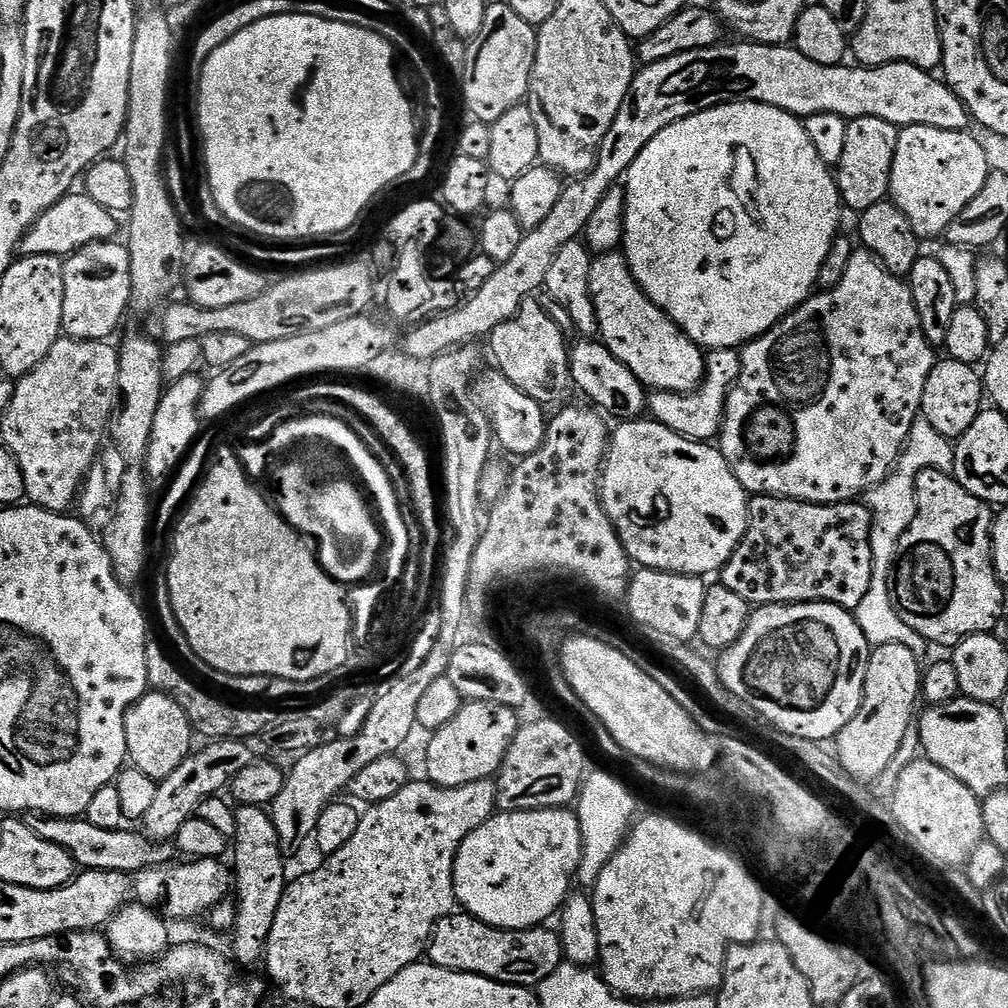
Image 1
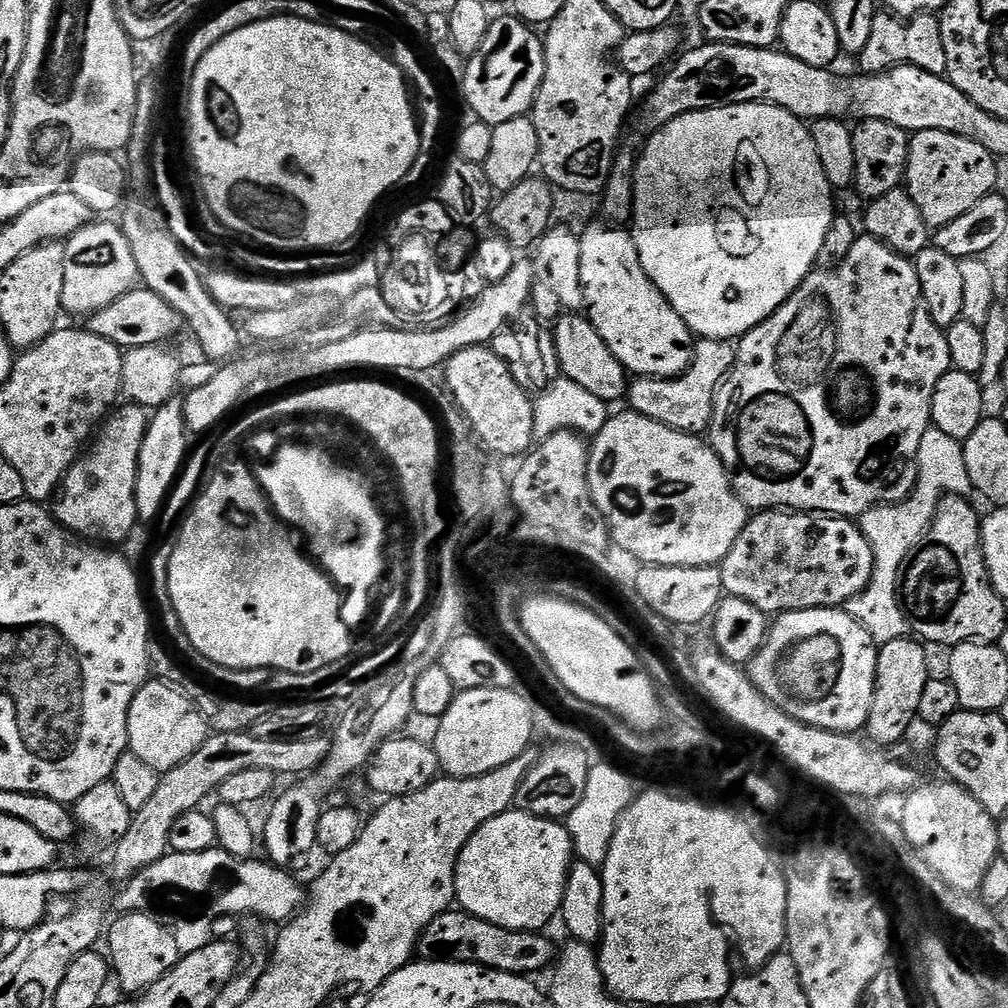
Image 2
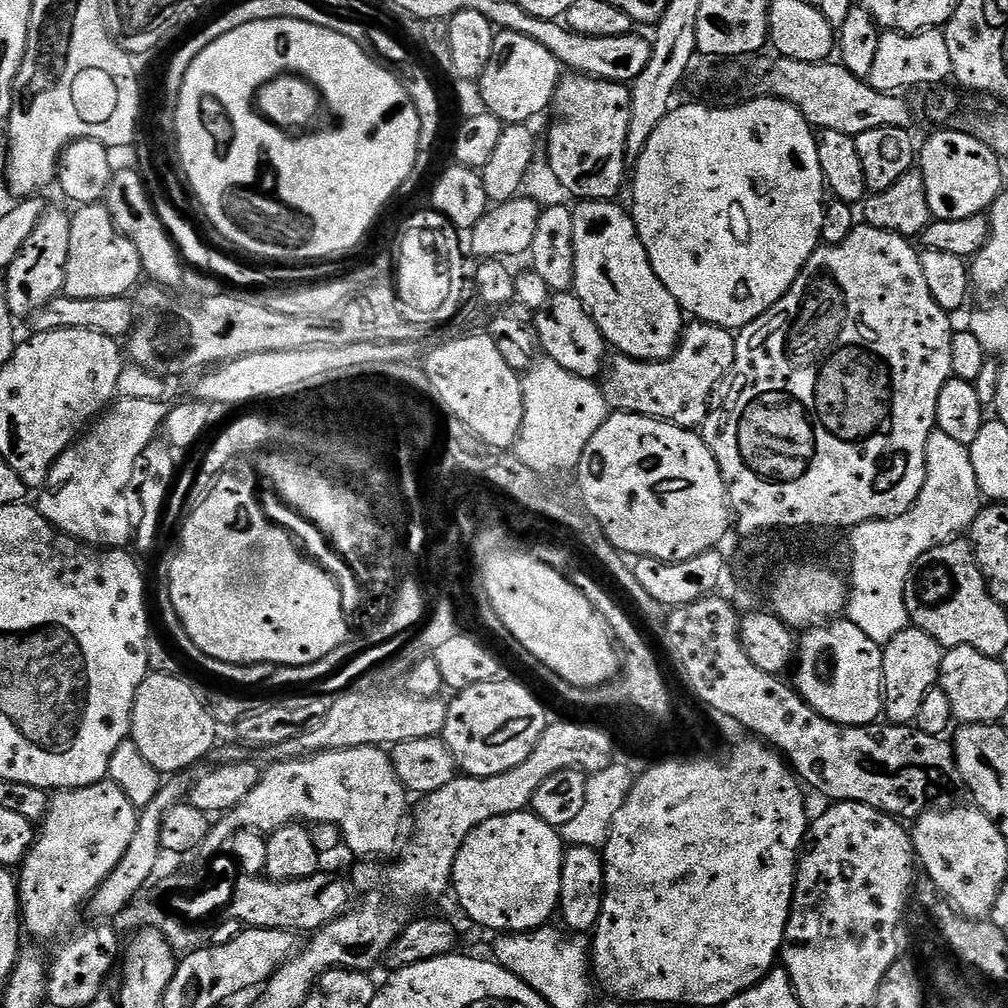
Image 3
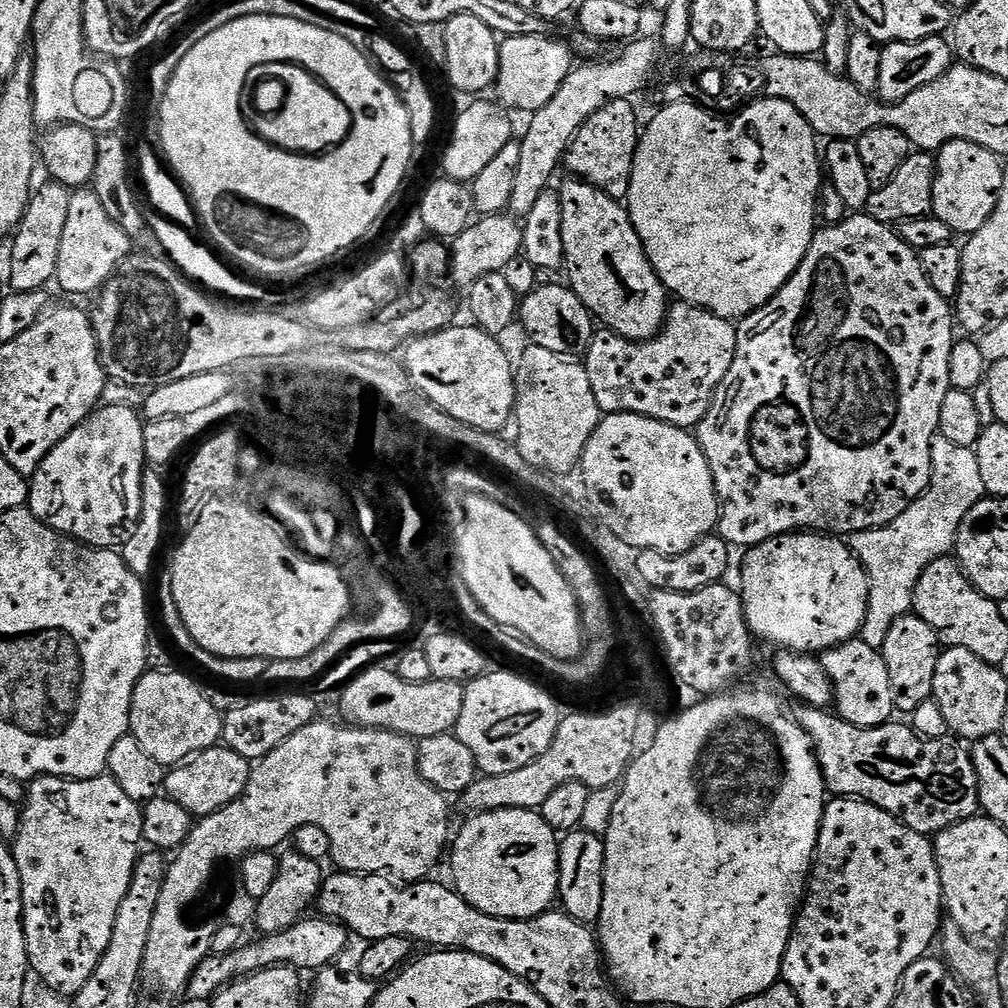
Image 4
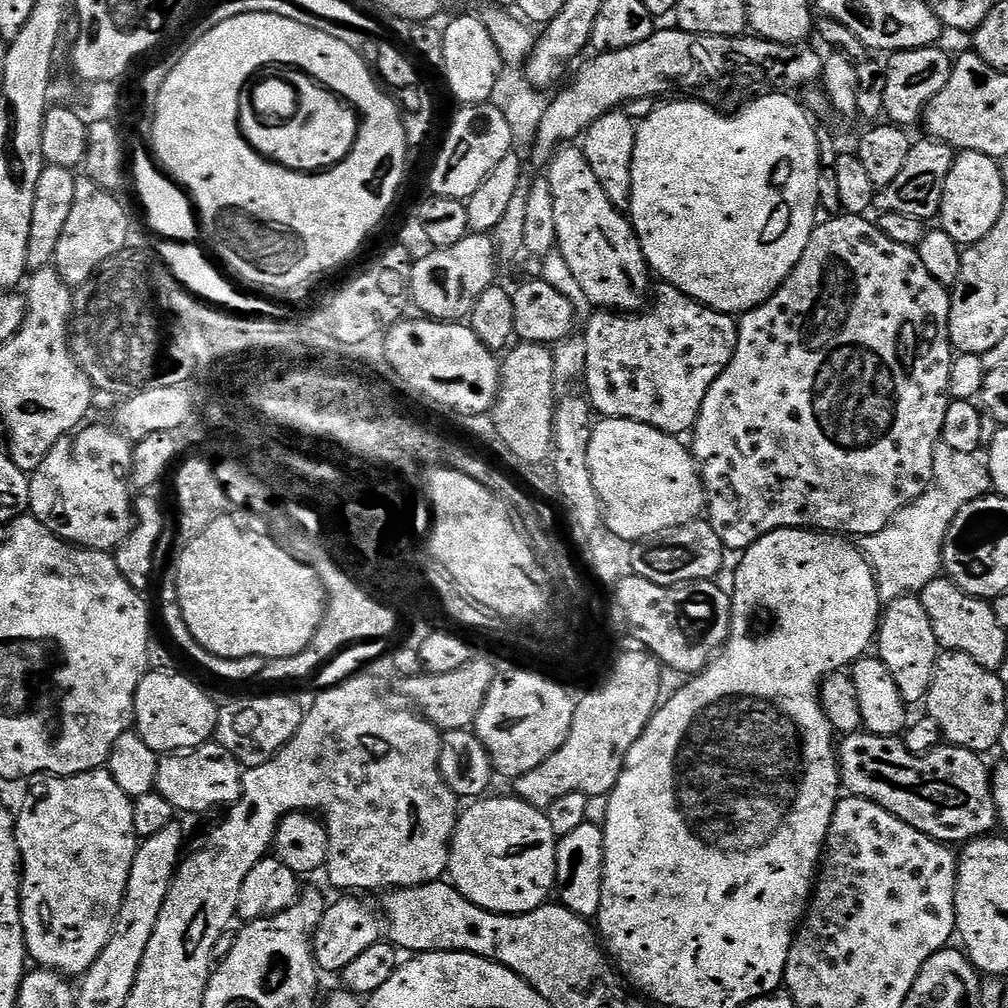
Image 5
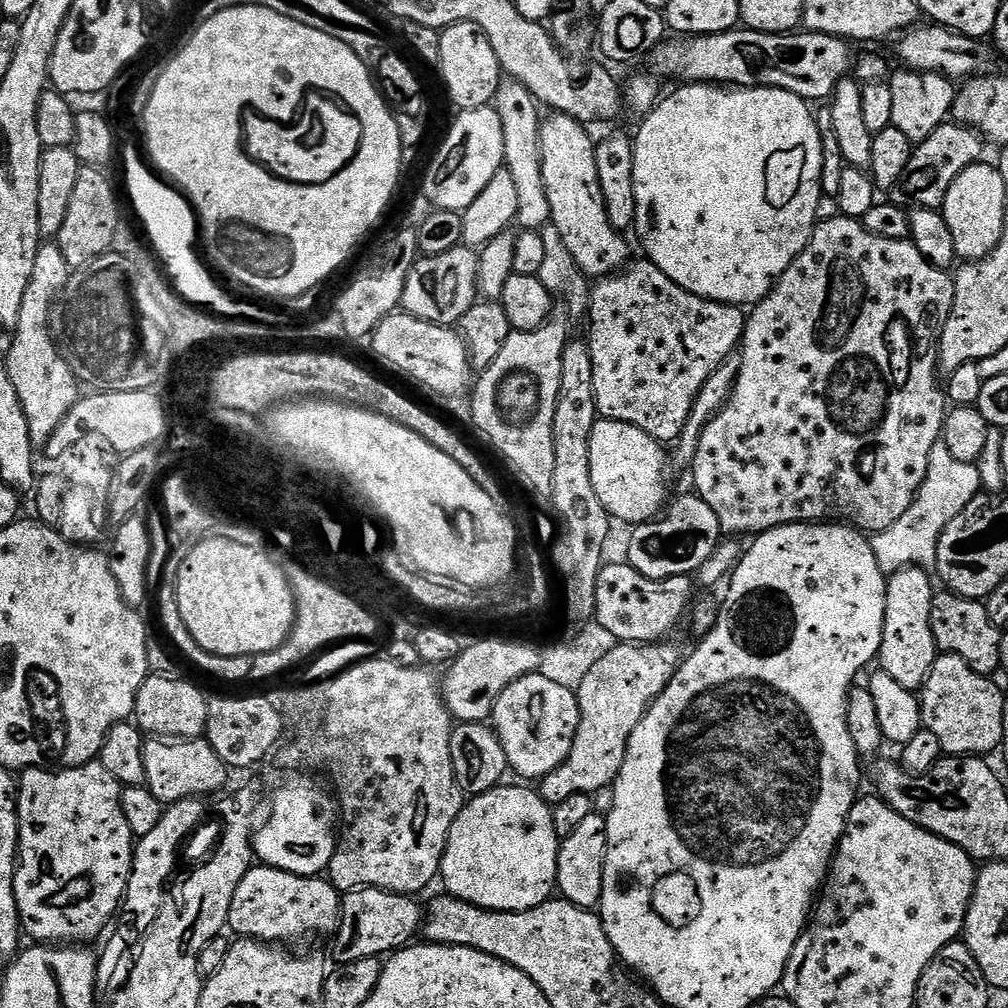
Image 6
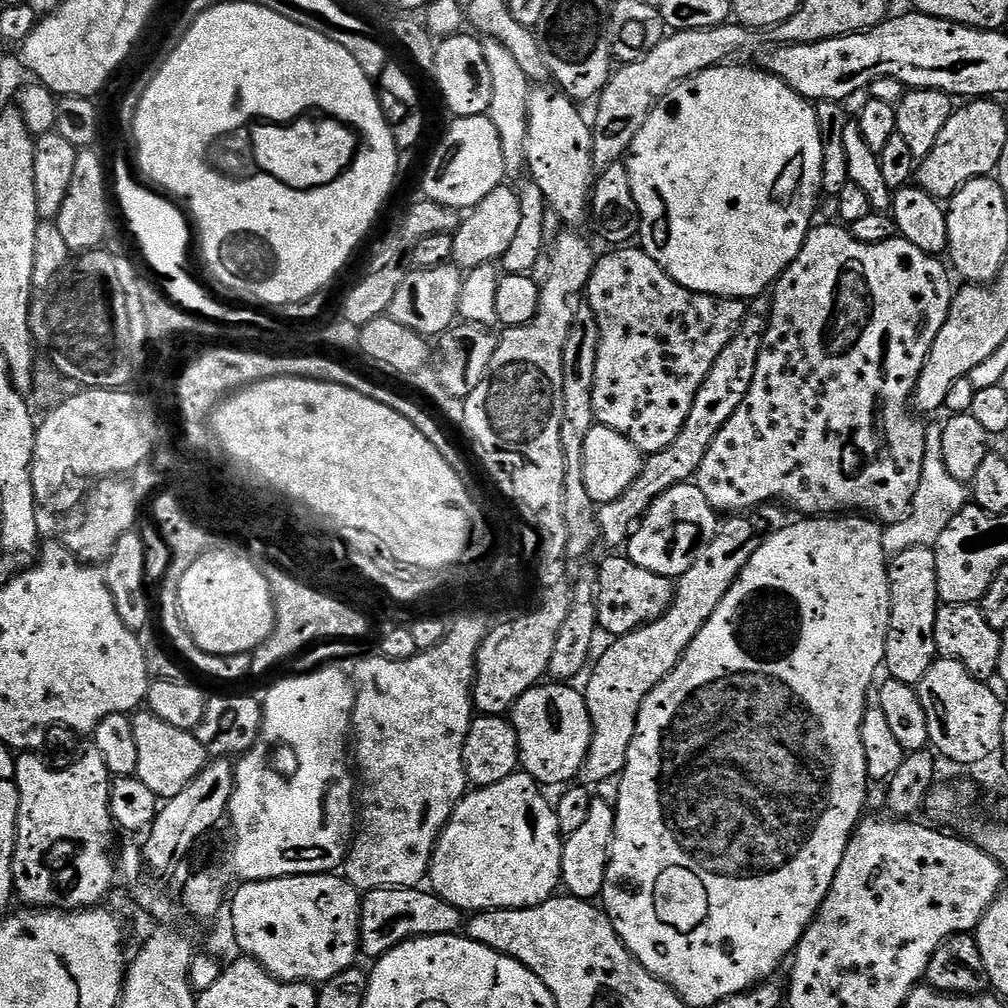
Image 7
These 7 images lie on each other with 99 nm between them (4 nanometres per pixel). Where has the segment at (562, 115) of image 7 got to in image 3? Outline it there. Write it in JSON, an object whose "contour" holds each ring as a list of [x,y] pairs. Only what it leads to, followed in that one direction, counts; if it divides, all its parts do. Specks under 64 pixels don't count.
{"contour":[[[580,200],[572,208],[574,218],[574,294],[586,306],[590,318],[604,336],[609,349],[632,360],[665,360],[676,353],[686,327],[686,313],[680,303],[662,286],[654,266],[650,266],[646,246],[642,246],[631,215],[610,200]]]}

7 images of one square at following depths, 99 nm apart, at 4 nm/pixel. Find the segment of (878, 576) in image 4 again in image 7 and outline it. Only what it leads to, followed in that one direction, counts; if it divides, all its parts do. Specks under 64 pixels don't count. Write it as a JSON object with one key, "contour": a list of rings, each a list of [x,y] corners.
{"contour":[[[943,423],[928,424],[926,428],[926,458],[922,462],[922,478],[918,482],[918,490],[914,490],[912,505],[907,514],[898,522],[884,528],[885,553],[895,554],[914,546],[935,545],[936,539],[950,526],[954,514],[969,507],[970,492],[965,481],[954,478],[950,470],[946,470],[946,458],[942,458]]]}

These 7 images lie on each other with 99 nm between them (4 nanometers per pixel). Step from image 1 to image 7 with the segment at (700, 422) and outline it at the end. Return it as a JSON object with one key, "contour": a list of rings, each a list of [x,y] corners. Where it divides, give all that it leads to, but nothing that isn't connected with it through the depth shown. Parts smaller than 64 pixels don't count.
{"contour":[[[616,246],[608,250],[605,256],[601,255],[588,279],[587,296],[587,307],[592,309],[600,331],[598,360],[594,366],[594,390],[592,391],[596,424],[622,434],[642,454],[664,450],[666,446],[670,446],[670,442],[674,442],[674,438],[678,438],[686,420],[686,414],[690,412],[690,406],[694,406],[694,394],[698,394],[698,386],[702,386],[706,374],[710,374],[710,366],[714,366],[714,358],[718,358],[718,354],[722,354],[722,350],[726,350],[726,342],[730,342],[730,338],[734,338],[736,329],[744,321],[745,301],[727,296],[707,296],[701,292],[683,288],[678,282],[670,279],[668,273],[662,270],[662,266],[658,266],[658,262],[654,262],[654,258],[650,258],[650,254],[646,254],[639,246]]]}

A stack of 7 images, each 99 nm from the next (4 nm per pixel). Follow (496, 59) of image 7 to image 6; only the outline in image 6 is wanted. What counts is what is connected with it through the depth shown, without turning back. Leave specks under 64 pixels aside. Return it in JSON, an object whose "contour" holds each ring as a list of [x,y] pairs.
{"contour":[[[509,78],[501,83],[496,92],[494,107],[498,118],[502,120],[504,168],[510,174],[510,178],[514,178],[514,187],[518,193],[518,214],[515,223],[521,224],[520,228],[524,230],[540,230],[550,223],[552,218],[550,202],[546,202],[546,188],[542,186],[542,168],[540,166],[541,109],[526,86]]]}

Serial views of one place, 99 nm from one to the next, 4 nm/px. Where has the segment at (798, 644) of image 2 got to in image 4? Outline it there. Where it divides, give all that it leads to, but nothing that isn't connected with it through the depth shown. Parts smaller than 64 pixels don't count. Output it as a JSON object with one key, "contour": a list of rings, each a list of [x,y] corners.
{"contour":[[[859,638],[848,640],[823,653],[822,663],[832,679],[835,711],[846,722],[863,728],[877,728],[893,719],[890,670],[886,670],[886,662],[877,649],[866,646],[866,642]]]}

